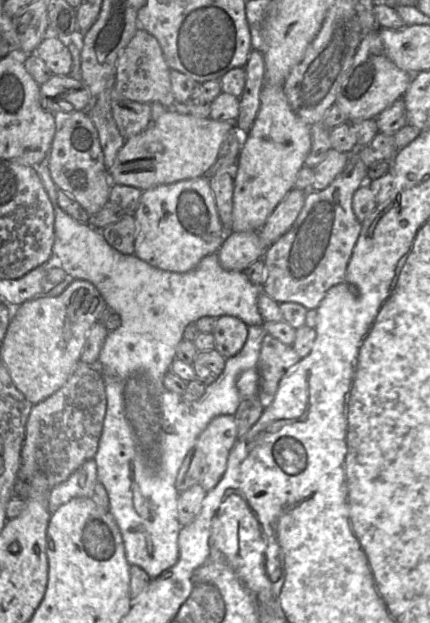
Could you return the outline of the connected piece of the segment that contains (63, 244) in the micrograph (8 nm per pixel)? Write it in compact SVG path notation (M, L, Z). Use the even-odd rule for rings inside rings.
M48 156L39 165L37 165L35 169L40 177L40 180L43 184L43 187L49 197L49 200L54 210L55 240L52 248L52 253L53 253L53 256L56 256L60 259L61 267L67 273L67 277L65 280L63 280L61 283L54 286L49 292L41 295L44 295L47 297L56 297L56 296L59 296L61 293L63 293L63 291L73 282L73 280L86 280L92 283L98 289L103 299L105 300L106 305L109 308L111 308L115 313L118 313L121 317L121 326L118 329L108 333L99 356L98 366L99 366L99 370L103 375L104 382L105 382L107 407L106 407L106 415L104 418L102 435L100 437L98 450L96 452L96 455L94 456L94 459L97 465L98 480L104 485L108 493L109 501L110 501L110 512L114 516L115 522L117 523L121 531L126 559L130 565L137 565L142 569L144 569L147 572L147 574L151 577L151 579L153 579L158 577L165 570L174 566L179 559L178 537L182 526L179 523L178 511L177 511L177 501L178 501L179 492L175 487L175 481L176 481L179 469L187 453L193 448L195 448L198 437L200 436L200 434L203 432L203 430L207 427L207 425L210 423L210 421L213 418L220 415L233 415L233 416L235 415L237 408L242 400L236 386L237 378L243 371L258 367L262 340L266 334L266 331L263 326L264 319L261 316L258 308L258 297L262 292L262 290L258 286L254 285L248 279L245 272L228 271L222 268L219 263L217 253L205 256L199 262L196 268L185 273L164 271L151 266L147 262L139 259L134 254L125 255L120 253L119 251L115 250L107 243L101 230L95 229L89 224L78 222L77 220L69 216L67 213L65 213L59 207L57 202L58 188L54 184L50 176L50 172L48 168ZM223 315L237 317L241 319L245 324L248 325L247 341L245 342L242 350L238 354L230 358L226 358L225 367L222 374L215 382L211 383L210 385L207 385L206 392L204 393L202 398L198 401L187 402L184 400L183 396L178 395L174 392L171 392L165 388L163 384L164 376L170 370L173 361L176 359L177 346L182 341L182 339L184 339L183 333L185 328L189 324L195 323L198 319L202 317L219 318L220 316L223 316Z

